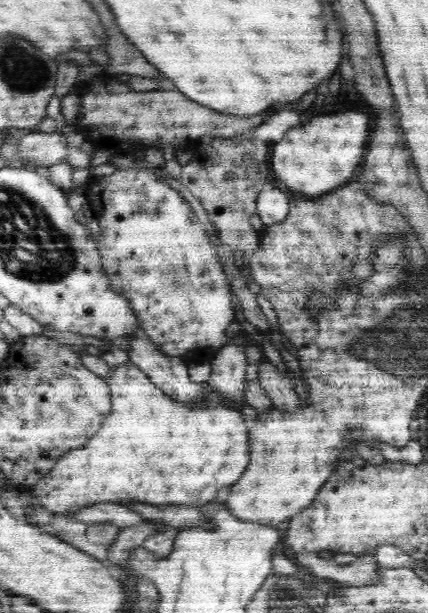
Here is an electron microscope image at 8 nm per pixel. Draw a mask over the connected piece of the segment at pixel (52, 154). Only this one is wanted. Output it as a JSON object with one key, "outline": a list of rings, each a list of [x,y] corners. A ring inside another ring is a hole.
{"outline":[[[28,133],[20,139],[17,154],[27,165],[34,164],[46,171],[53,164],[62,163],[68,156],[69,147],[62,133]]]}

